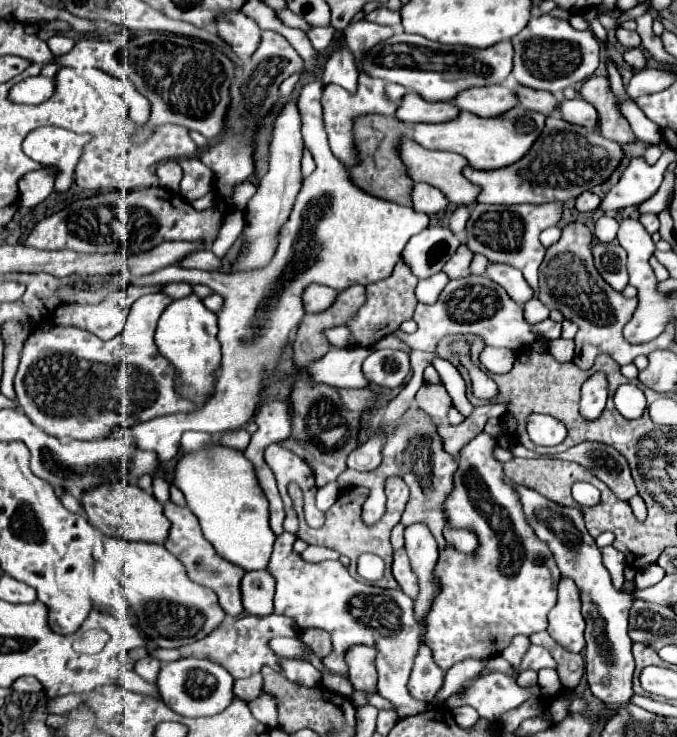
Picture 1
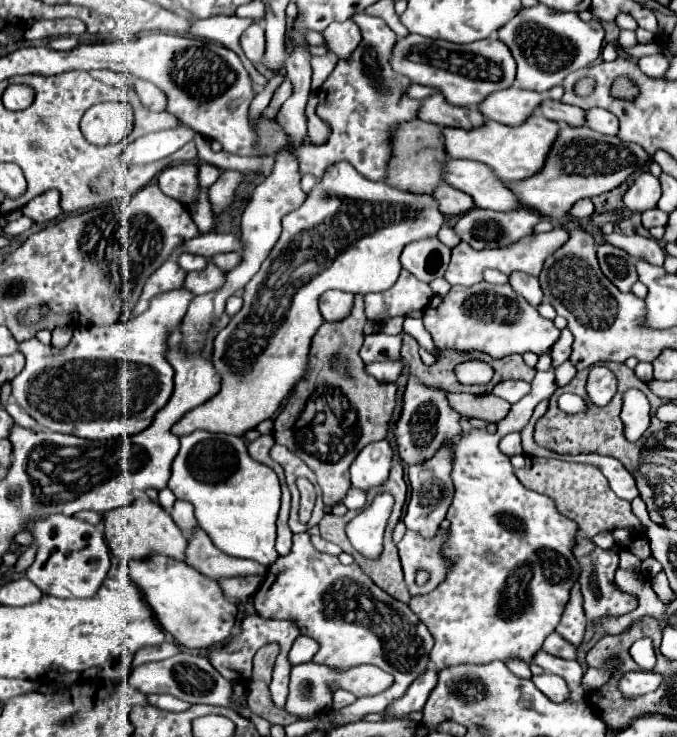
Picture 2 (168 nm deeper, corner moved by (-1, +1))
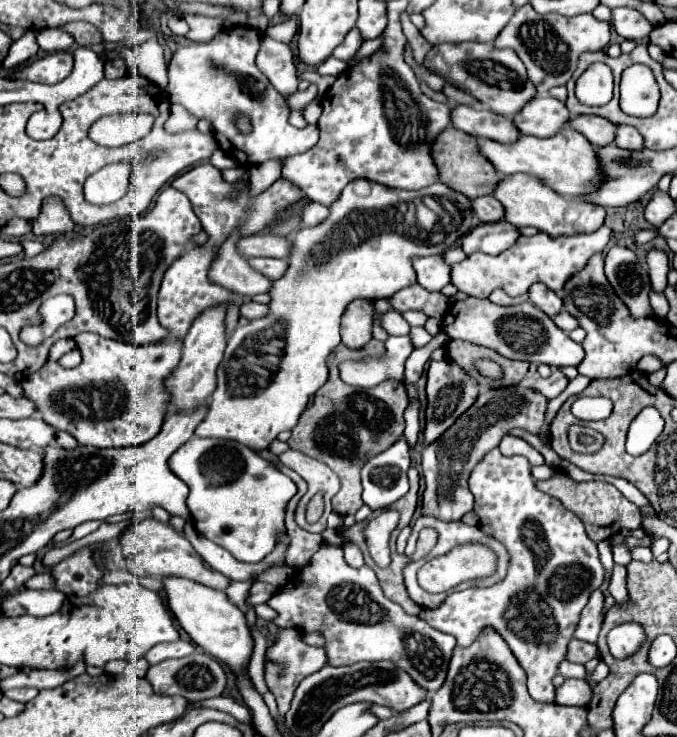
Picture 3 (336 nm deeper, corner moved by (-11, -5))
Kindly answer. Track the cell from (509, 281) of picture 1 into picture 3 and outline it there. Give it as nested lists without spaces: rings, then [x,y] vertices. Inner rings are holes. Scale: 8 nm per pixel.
[[[532,284],[528,290],[528,296],[548,316],[556,316],[562,308],[562,300],[558,298],[558,294],[548,290],[544,284]]]

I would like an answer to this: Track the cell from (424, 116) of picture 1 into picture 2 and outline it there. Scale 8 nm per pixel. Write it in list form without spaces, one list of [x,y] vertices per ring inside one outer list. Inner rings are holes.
[[[436,92],[430,98],[426,98],[422,102],[422,112],[418,112],[418,116],[424,122],[434,122],[438,126],[452,126],[452,128],[478,128],[486,122],[486,118],[476,110],[476,108],[462,108],[462,106],[452,106],[450,102],[446,102],[446,98]]]

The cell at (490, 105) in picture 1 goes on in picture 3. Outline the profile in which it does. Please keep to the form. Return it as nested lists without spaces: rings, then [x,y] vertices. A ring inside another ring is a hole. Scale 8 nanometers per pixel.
[[[536,94],[532,100],[524,104],[520,112],[512,116],[512,122],[520,130],[520,134],[548,138],[550,134],[556,134],[556,130],[560,130],[568,118],[570,114],[564,102],[552,96]]]

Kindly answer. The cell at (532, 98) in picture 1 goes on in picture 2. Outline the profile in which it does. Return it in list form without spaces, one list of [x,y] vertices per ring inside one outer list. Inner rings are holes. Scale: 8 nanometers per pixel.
[[[544,100],[540,106],[540,112],[560,124],[570,124],[570,126],[582,126],[586,122],[586,110],[578,108],[578,106],[570,106],[564,102],[556,102],[556,100]]]

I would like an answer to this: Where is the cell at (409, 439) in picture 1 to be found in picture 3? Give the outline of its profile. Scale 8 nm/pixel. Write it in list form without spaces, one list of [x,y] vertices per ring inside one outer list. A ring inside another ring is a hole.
[[[440,360],[430,362],[428,368],[428,382],[426,382],[426,428],[424,428],[424,444],[436,442],[478,398],[478,386],[476,382],[454,362]]]

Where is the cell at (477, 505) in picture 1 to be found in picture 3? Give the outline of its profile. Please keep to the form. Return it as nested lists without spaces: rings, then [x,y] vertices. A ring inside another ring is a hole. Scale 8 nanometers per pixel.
[[[498,448],[490,450],[470,474],[470,492],[474,494],[474,512],[478,516],[478,526],[488,536],[502,542],[510,554],[510,566],[504,580],[490,588],[468,588],[462,592],[452,592],[438,608],[422,610],[420,618],[432,628],[452,634],[456,646],[468,648],[484,628],[496,630],[520,666],[528,676],[528,692],[538,702],[554,702],[552,678],[558,672],[558,664],[566,656],[566,646],[576,630],[582,608],[586,606],[590,594],[600,588],[604,580],[604,568],[598,558],[596,542],[592,542],[584,530],[582,520],[564,508],[564,504],[534,486],[534,476],[530,474],[530,464],[524,456],[502,456]]]

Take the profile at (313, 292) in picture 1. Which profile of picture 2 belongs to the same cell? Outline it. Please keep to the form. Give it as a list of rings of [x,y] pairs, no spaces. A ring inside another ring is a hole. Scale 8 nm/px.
[[[328,290],[320,296],[320,312],[326,322],[344,320],[350,314],[352,306],[354,306],[354,294],[350,292]]]

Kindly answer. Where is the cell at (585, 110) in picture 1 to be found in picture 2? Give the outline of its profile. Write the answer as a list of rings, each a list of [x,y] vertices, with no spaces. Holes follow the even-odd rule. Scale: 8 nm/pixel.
[[[592,108],[586,112],[586,126],[590,126],[600,134],[608,134],[608,136],[618,134],[618,118],[602,108]]]

